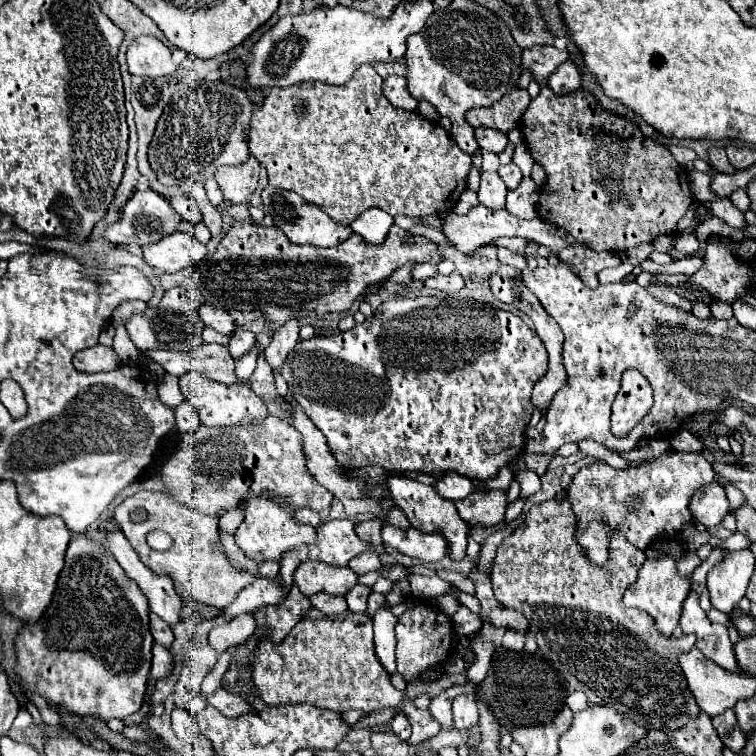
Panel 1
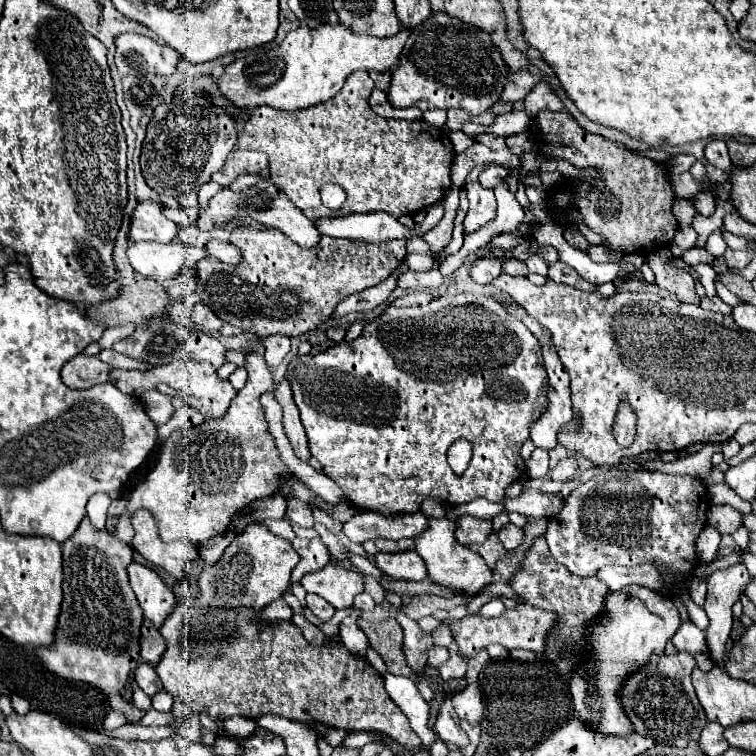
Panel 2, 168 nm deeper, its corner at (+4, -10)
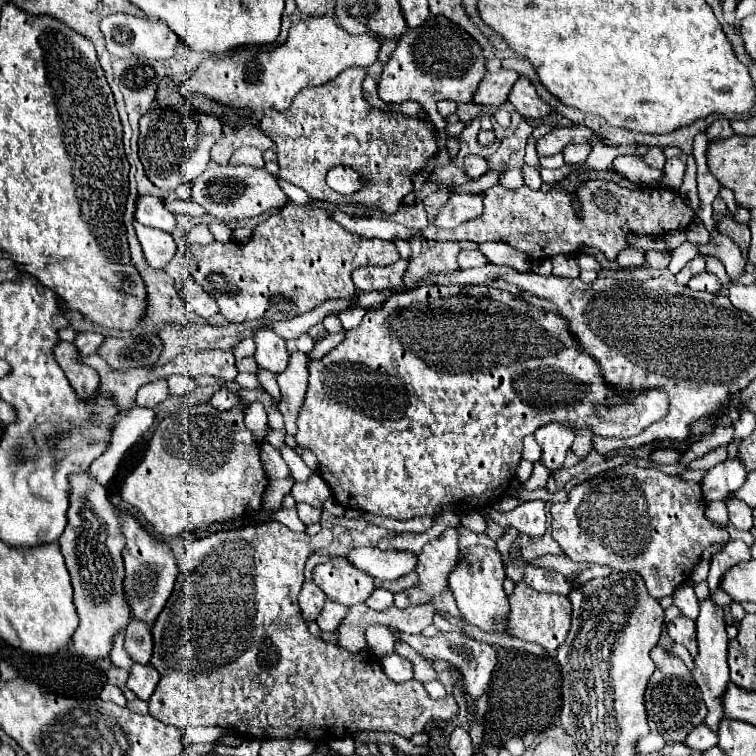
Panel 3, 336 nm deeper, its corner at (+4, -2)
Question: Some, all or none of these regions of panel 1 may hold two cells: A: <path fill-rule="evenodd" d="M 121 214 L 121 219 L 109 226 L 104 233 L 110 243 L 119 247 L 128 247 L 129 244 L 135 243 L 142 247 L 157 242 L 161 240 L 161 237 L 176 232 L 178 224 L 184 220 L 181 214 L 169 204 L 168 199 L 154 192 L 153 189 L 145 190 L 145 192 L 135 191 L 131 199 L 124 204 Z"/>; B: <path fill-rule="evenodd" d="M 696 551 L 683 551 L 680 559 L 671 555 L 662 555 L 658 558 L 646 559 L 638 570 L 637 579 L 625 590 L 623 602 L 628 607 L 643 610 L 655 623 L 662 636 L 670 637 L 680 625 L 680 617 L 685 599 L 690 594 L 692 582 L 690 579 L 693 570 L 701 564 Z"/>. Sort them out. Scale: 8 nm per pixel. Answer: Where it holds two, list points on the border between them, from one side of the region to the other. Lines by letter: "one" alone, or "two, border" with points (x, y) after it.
A: one
B: one

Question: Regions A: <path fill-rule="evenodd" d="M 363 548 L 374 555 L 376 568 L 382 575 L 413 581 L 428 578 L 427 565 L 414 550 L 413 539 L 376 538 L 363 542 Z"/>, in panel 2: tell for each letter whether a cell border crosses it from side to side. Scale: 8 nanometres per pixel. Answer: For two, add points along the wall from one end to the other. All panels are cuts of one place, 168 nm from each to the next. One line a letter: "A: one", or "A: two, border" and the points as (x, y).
A: two, border (413, 549), (377, 551), (373, 554)

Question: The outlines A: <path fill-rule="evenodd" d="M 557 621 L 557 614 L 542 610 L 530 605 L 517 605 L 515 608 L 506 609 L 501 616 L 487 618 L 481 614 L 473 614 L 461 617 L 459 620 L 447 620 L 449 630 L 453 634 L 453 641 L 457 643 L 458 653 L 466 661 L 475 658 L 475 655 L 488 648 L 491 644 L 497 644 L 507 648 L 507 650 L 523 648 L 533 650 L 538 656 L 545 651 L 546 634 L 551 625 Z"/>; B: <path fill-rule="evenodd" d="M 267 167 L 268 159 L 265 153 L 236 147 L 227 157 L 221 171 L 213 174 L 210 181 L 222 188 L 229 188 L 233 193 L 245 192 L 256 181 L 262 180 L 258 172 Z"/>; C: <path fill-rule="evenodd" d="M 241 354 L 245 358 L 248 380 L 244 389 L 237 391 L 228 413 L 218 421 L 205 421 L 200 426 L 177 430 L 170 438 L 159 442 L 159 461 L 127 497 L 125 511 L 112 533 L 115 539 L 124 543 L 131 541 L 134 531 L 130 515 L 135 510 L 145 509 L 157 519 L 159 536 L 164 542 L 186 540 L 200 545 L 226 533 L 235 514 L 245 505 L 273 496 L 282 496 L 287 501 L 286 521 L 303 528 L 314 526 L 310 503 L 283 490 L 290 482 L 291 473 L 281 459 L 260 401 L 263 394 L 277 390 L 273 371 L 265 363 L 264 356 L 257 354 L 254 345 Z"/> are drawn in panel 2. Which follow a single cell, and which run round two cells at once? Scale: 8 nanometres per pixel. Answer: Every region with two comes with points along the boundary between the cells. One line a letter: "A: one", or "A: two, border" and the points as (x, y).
A: one
B: two, border (257, 174), (241, 175), (228, 187)
C: one

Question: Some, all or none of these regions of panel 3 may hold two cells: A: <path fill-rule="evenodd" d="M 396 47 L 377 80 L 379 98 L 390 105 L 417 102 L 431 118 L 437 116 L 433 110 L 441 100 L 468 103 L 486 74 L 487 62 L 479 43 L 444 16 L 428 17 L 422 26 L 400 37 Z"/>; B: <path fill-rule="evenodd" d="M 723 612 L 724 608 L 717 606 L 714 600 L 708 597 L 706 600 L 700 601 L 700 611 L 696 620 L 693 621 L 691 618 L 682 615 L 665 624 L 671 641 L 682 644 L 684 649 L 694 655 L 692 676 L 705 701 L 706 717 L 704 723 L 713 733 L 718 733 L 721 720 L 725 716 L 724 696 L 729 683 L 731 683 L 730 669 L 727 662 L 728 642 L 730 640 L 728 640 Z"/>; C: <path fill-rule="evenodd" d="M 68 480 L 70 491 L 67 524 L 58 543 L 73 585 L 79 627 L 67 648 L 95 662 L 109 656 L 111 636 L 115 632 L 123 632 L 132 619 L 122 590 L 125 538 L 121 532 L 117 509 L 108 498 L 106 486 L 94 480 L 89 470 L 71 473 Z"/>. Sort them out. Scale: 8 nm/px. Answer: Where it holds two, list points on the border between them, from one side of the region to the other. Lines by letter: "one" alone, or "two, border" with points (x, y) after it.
A: one
B: two, border (694, 621), (697, 643), (696, 655)
C: one

